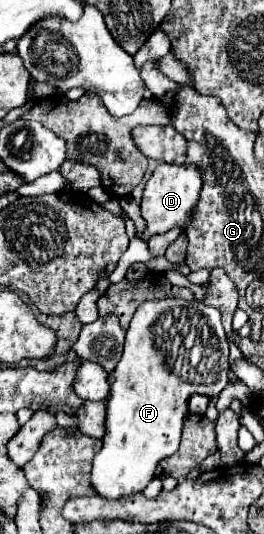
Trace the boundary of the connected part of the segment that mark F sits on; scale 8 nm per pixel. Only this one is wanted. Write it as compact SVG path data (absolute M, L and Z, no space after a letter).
M162 299L146 301L134 313L134 319L126 331L124 355L112 371L110 397L106 401L106 433L102 437L102 451L94 457L92 483L98 495L106 499L118 499L142 491L154 477L156 465L178 451L182 421L188 413L188 399L192 393L200 393L216 399L228 383L228 343L220 341L220 373L208 383L186 383L166 363L162 349L155 346L152 327L159 316L172 311L182 301Z

